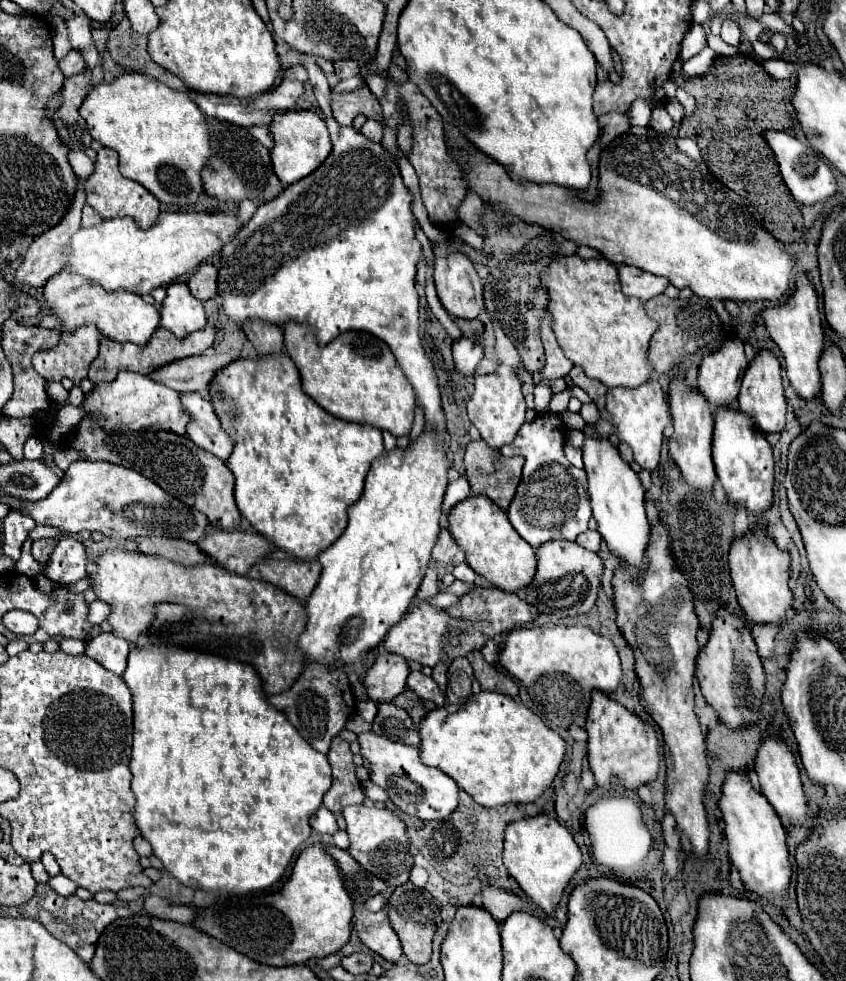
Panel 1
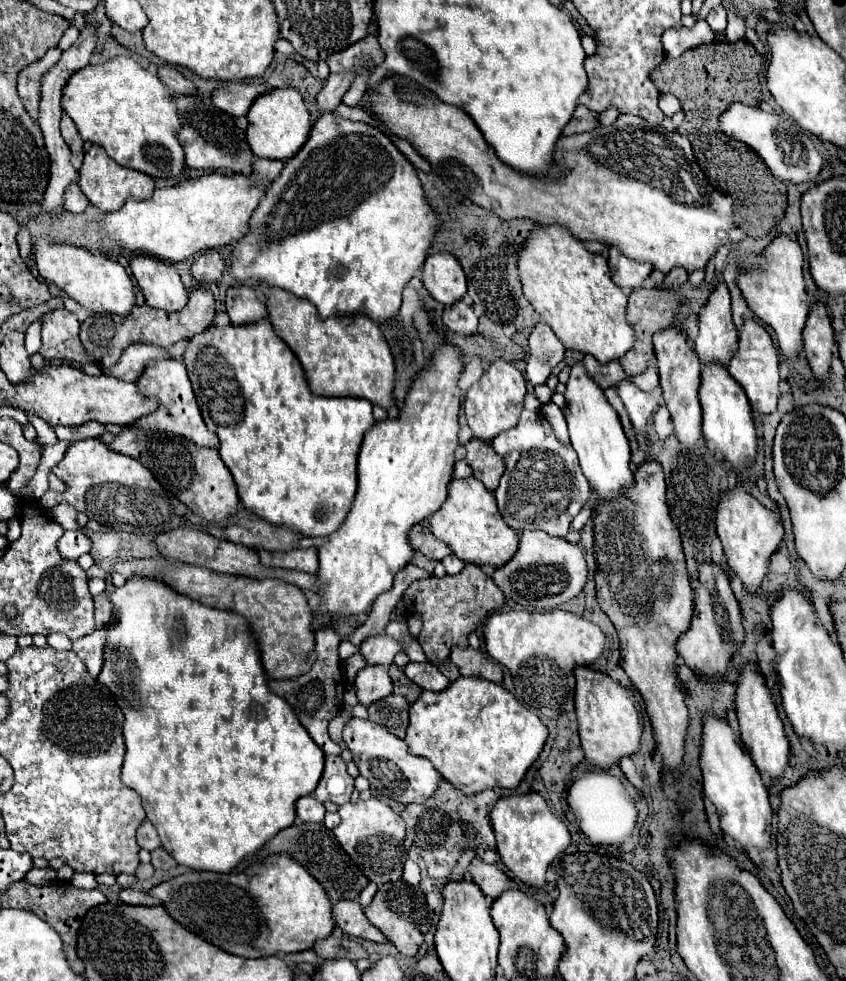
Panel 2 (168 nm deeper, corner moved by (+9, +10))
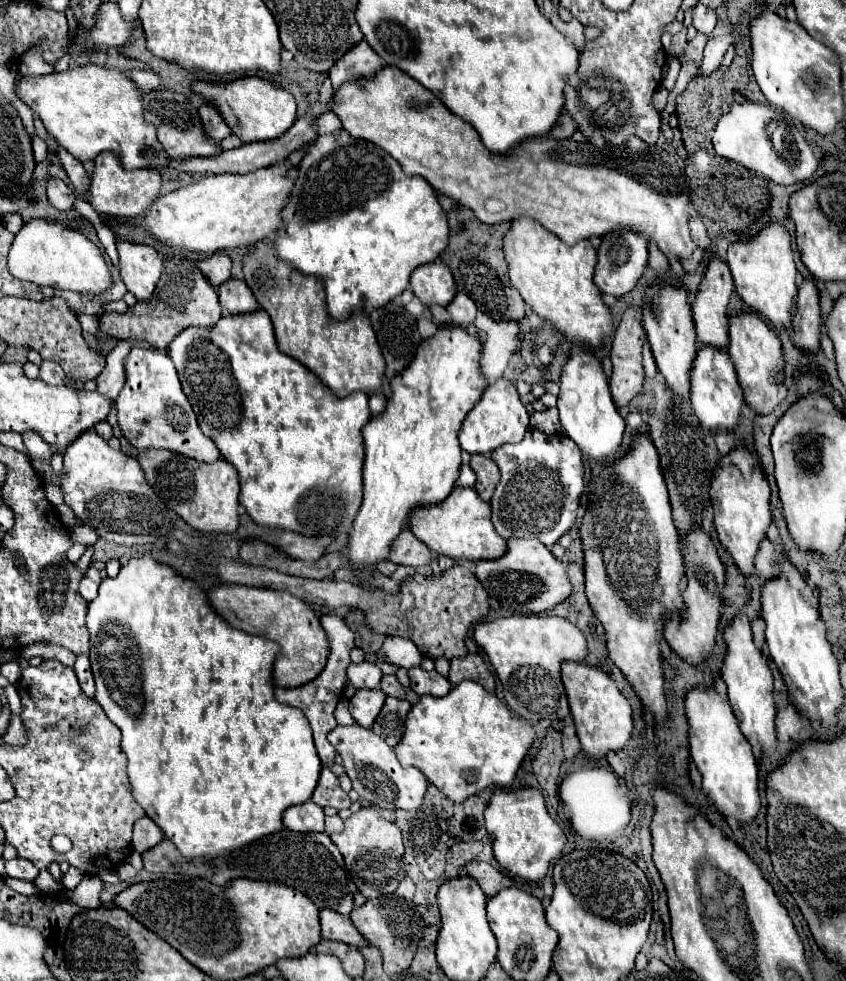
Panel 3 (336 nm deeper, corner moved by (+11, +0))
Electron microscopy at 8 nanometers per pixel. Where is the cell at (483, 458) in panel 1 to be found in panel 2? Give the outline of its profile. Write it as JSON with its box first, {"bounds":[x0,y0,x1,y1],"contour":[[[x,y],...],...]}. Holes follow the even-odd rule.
{"bounds":[465,438,503,492],"contour":[[[471,438],[471,442],[465,446],[467,456],[465,460],[473,468],[473,476],[485,484],[489,492],[495,492],[501,476],[503,476],[503,458],[493,452],[493,446],[489,442]]]}

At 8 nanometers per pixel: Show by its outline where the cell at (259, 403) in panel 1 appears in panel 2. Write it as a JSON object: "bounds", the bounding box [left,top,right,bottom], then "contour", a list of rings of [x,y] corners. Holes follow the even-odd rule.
{"bounds":[183,320,375,536],"contour":[[[263,320],[263,322],[257,322],[257,324],[243,324],[243,326],[233,326],[233,324],[211,326],[205,332],[189,338],[189,342],[185,346],[185,352],[183,352],[183,362],[187,366],[187,374],[189,374],[197,404],[201,408],[201,416],[203,416],[207,428],[211,432],[215,432],[221,440],[219,454],[221,454],[225,466],[231,470],[231,474],[237,482],[237,492],[239,492],[239,498],[241,498],[243,506],[247,510],[251,510],[253,514],[257,514],[259,518],[263,518],[271,524],[283,524],[283,526],[295,528],[303,536],[329,536],[329,534],[333,534],[343,524],[345,516],[349,514],[355,492],[357,492],[357,454],[359,454],[361,440],[363,440],[365,432],[375,424],[373,414],[371,414],[371,402],[365,400],[365,398],[349,398],[349,396],[323,398],[323,396],[313,394],[309,390],[309,384],[307,384],[301,362],[291,352],[291,348],[273,332],[273,326],[271,326],[269,320]]]}

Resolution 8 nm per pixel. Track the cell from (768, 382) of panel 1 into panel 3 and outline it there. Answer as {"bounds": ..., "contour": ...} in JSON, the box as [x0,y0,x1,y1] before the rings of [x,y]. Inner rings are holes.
{"bounds":[729,314,787,414],"contour":[[[739,314],[729,318],[729,356],[735,364],[739,386],[743,388],[745,402],[757,414],[769,414],[785,396],[787,388],[781,382],[783,378],[783,354],[777,334],[757,316],[757,314]]]}

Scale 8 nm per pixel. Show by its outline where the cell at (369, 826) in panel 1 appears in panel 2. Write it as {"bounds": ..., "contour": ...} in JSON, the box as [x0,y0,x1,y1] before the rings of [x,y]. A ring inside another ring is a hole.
{"bounds":[333,796,407,886],"contour":[[[371,796],[369,800],[357,800],[339,806],[339,816],[341,816],[341,824],[333,828],[333,834],[343,846],[343,850],[361,868],[361,872],[379,886],[385,882],[399,880],[403,872],[403,864],[407,860],[407,852],[403,846],[405,840],[403,818],[375,796]]]}

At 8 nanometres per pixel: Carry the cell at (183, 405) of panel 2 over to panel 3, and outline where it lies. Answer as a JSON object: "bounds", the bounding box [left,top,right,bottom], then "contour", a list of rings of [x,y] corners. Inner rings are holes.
{"bounds":[115,348,221,462],"contour":[[[133,348],[125,360],[127,382],[115,400],[119,426],[123,436],[137,448],[165,448],[171,452],[179,452],[183,456],[195,458],[199,462],[215,462],[221,458],[217,446],[199,430],[195,412],[187,396],[183,394],[177,370],[171,358],[153,348]]]}

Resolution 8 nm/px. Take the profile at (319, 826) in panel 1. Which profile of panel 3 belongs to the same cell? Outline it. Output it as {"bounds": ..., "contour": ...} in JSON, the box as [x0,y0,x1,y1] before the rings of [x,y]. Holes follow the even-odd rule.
{"bounds":[283,802,323,832],"contour":[[[315,802],[297,804],[285,810],[283,824],[293,832],[323,832],[323,808]]]}

